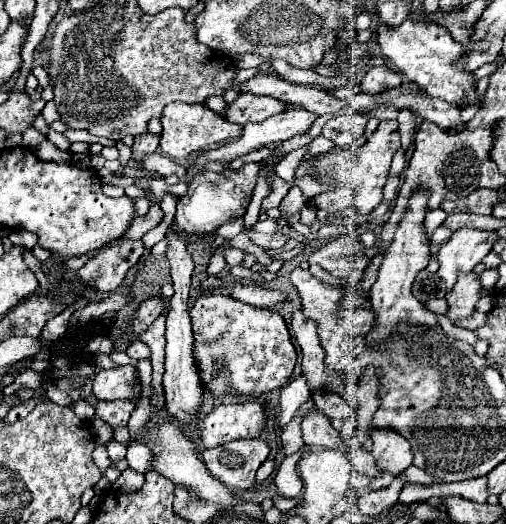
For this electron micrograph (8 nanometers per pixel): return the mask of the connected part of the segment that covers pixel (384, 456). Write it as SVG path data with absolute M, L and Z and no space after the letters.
M390 429L372 431L372 455L376 459L378 469L388 471L392 475L402 475L412 465L410 443Z

